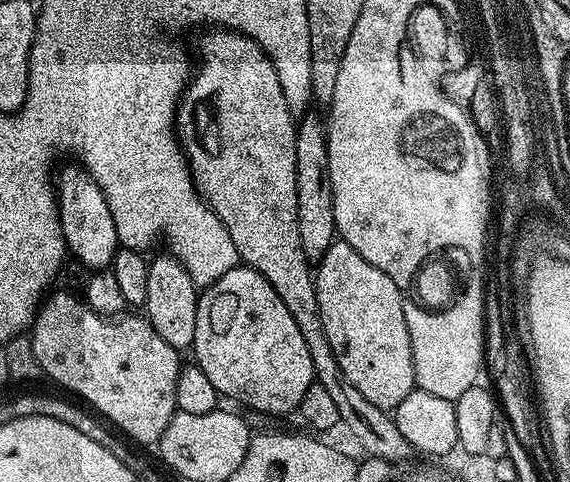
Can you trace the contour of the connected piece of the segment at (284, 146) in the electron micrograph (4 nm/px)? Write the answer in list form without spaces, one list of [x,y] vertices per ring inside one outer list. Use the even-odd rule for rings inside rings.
[[[211,28],[204,34],[207,35],[199,42],[197,69],[179,100],[179,107],[175,110],[175,133],[179,139],[179,145],[183,147],[183,154],[187,157],[187,165],[191,167],[191,179],[195,181],[195,187],[199,189],[199,195],[207,203],[207,207],[215,213],[217,220],[221,220],[221,224],[225,224],[225,232],[229,232],[229,240],[233,240],[233,248],[237,248],[240,263],[251,267],[261,276],[265,276],[265,280],[269,280],[269,284],[273,284],[277,296],[281,296],[281,300],[285,300],[285,308],[289,308],[289,312],[293,312],[293,320],[297,320],[297,328],[301,328],[301,336],[305,336],[309,356],[313,356],[315,381],[319,382],[330,393],[330,397],[334,399],[334,404],[336,404],[340,413],[340,423],[344,427],[347,425],[348,432],[359,441],[360,448],[365,452],[364,455],[389,460],[390,462],[407,462],[410,459],[409,456],[412,457],[413,454],[409,440],[405,440],[405,436],[401,436],[401,428],[397,428],[394,417],[388,411],[377,408],[377,404],[372,404],[370,400],[365,400],[365,396],[361,396],[361,392],[357,392],[357,388],[353,388],[353,384],[349,384],[349,380],[345,380],[345,372],[341,372],[339,358],[333,352],[333,348],[329,348],[329,336],[325,336],[325,324],[321,324],[313,266],[305,256],[305,248],[301,248],[301,236],[297,232],[297,176],[295,175],[295,169],[297,168],[297,152],[295,151],[297,118],[296,115],[292,114],[289,104],[285,100],[281,80],[277,80],[277,68],[273,68],[269,55],[252,38],[238,34],[235,30]]]

